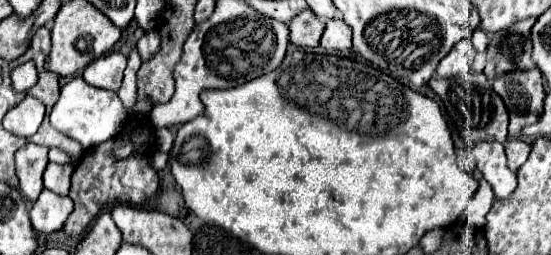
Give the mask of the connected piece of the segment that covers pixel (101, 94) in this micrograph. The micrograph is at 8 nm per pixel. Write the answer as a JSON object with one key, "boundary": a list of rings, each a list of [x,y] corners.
{"boundary":[[[76,75],[72,81],[68,81],[60,89],[60,99],[52,107],[50,119],[52,119],[54,129],[58,129],[60,133],[64,133],[70,139],[76,139],[78,143],[82,143],[84,149],[88,149],[88,147],[100,145],[102,141],[108,141],[114,135],[118,135],[120,127],[128,119],[128,113],[124,111],[118,95],[114,91],[90,87],[80,75]]]}

